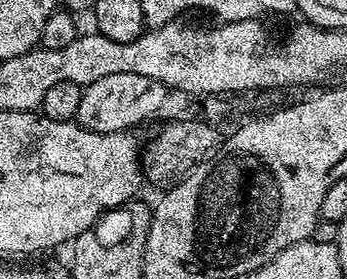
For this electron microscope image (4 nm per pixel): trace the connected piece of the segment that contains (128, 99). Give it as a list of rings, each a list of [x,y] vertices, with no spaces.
[[[121,72],[115,76],[102,76],[83,87],[82,101],[76,117],[77,125],[95,134],[113,134],[127,131],[132,126],[160,111],[166,102],[168,89],[160,81],[148,76],[134,76],[134,72]]]

